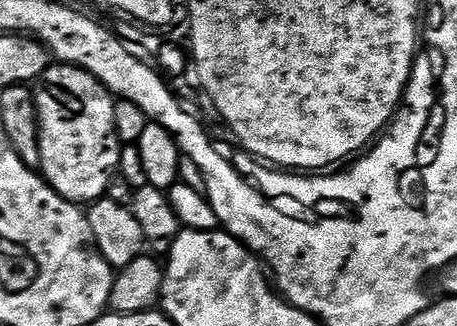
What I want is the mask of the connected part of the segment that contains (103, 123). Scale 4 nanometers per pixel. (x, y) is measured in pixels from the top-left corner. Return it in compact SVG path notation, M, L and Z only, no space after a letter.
M69 63L53 65L34 88L35 104L39 114L39 148L41 149L41 172L47 184L63 199L76 205L90 205L106 196L110 181L119 171L121 144L115 132L113 109L116 100L103 82L89 72Z

